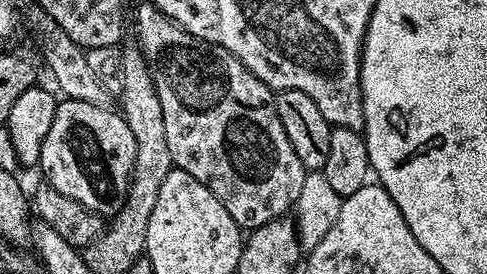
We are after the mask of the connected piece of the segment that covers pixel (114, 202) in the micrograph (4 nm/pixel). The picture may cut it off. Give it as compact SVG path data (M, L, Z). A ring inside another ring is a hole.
M60 99L37 165L38 171L43 171L42 179L51 184L53 190L61 190L61 194L73 198L73 202L81 202L81 206L104 218L121 210L135 161L133 130L129 130L129 122L125 122L122 114L109 109L93 102Z

